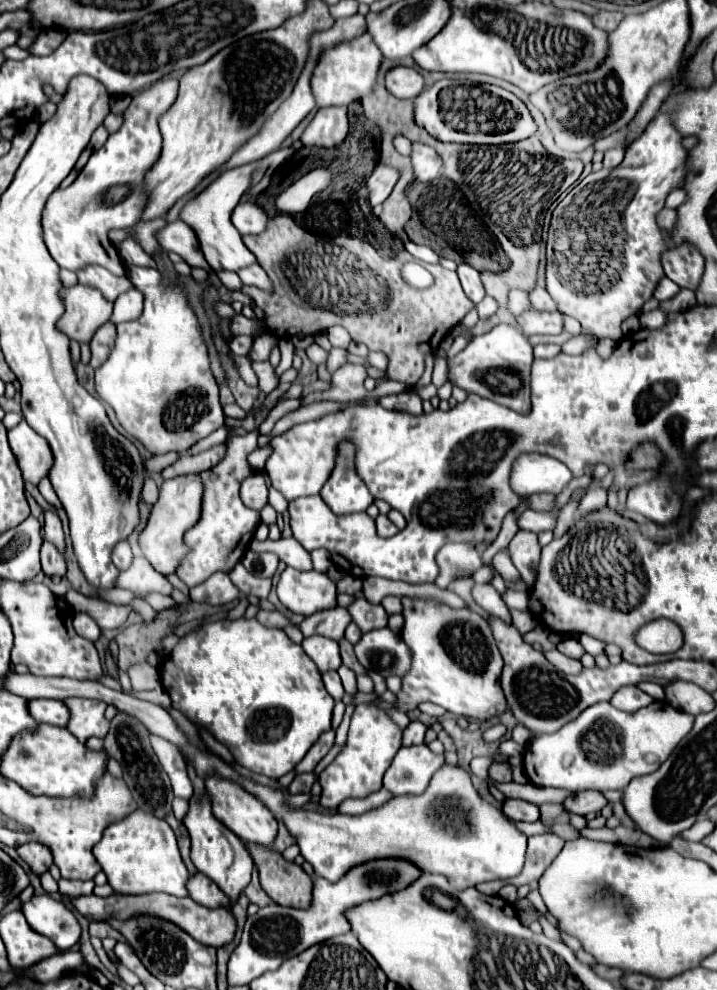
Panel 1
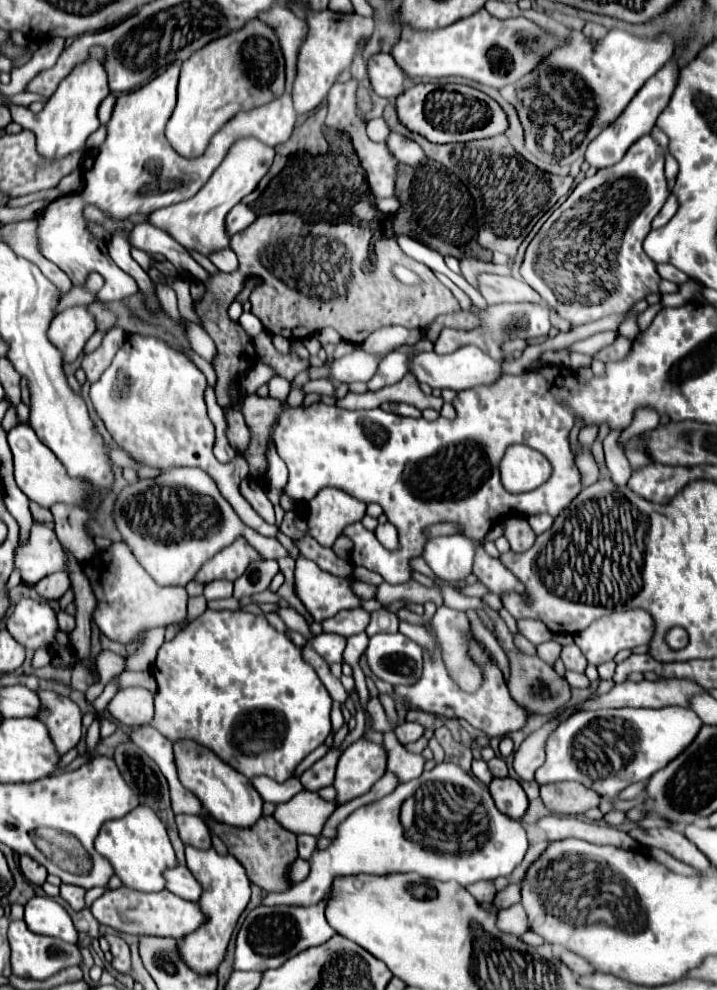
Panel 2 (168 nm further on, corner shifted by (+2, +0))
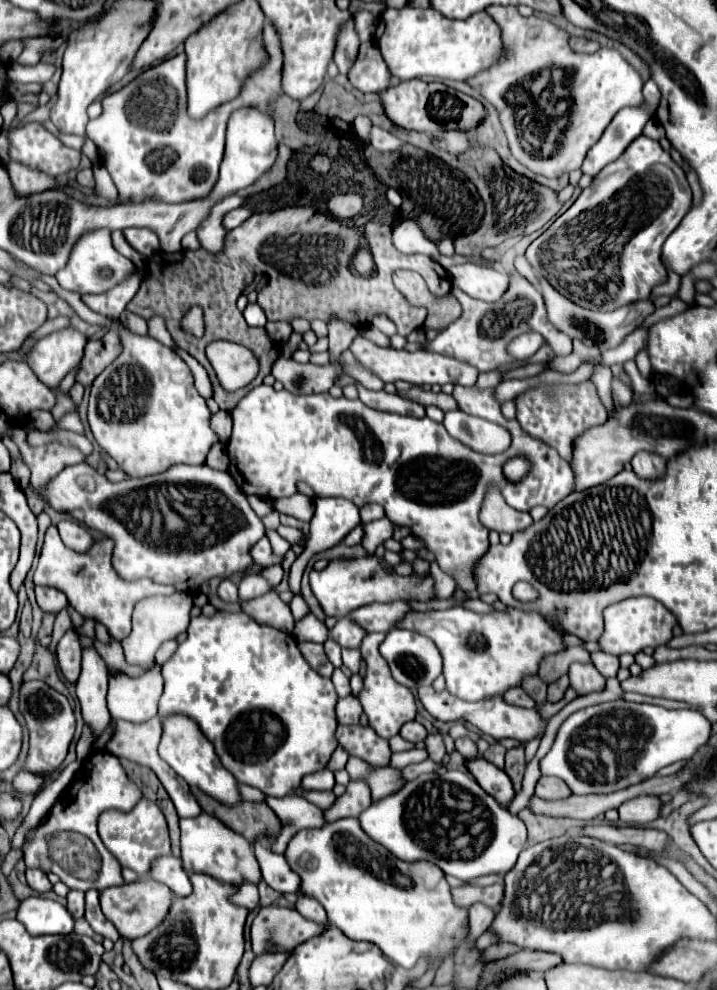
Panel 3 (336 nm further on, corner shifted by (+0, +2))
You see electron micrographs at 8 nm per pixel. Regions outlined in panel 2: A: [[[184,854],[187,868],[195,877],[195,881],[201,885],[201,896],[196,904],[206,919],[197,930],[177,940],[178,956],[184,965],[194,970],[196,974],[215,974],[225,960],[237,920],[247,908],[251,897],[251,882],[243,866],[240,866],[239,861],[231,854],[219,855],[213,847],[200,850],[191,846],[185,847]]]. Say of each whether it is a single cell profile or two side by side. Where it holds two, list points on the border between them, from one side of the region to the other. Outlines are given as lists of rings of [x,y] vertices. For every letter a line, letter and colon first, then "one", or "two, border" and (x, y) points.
A: one

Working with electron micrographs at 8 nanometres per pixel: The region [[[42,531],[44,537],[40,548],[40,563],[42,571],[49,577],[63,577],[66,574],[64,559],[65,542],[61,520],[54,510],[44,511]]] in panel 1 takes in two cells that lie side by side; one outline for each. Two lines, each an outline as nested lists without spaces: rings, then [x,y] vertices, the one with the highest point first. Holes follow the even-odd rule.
[[[45,510],[44,514],[45,524],[42,525],[43,538],[49,540],[49,542],[53,542],[55,547],[59,549],[60,554],[64,555],[66,544],[64,542],[64,531],[61,527],[61,520],[54,510]]]
[[[42,539],[40,548],[40,563],[42,571],[49,577],[63,577],[66,574],[66,560],[53,542]]]

